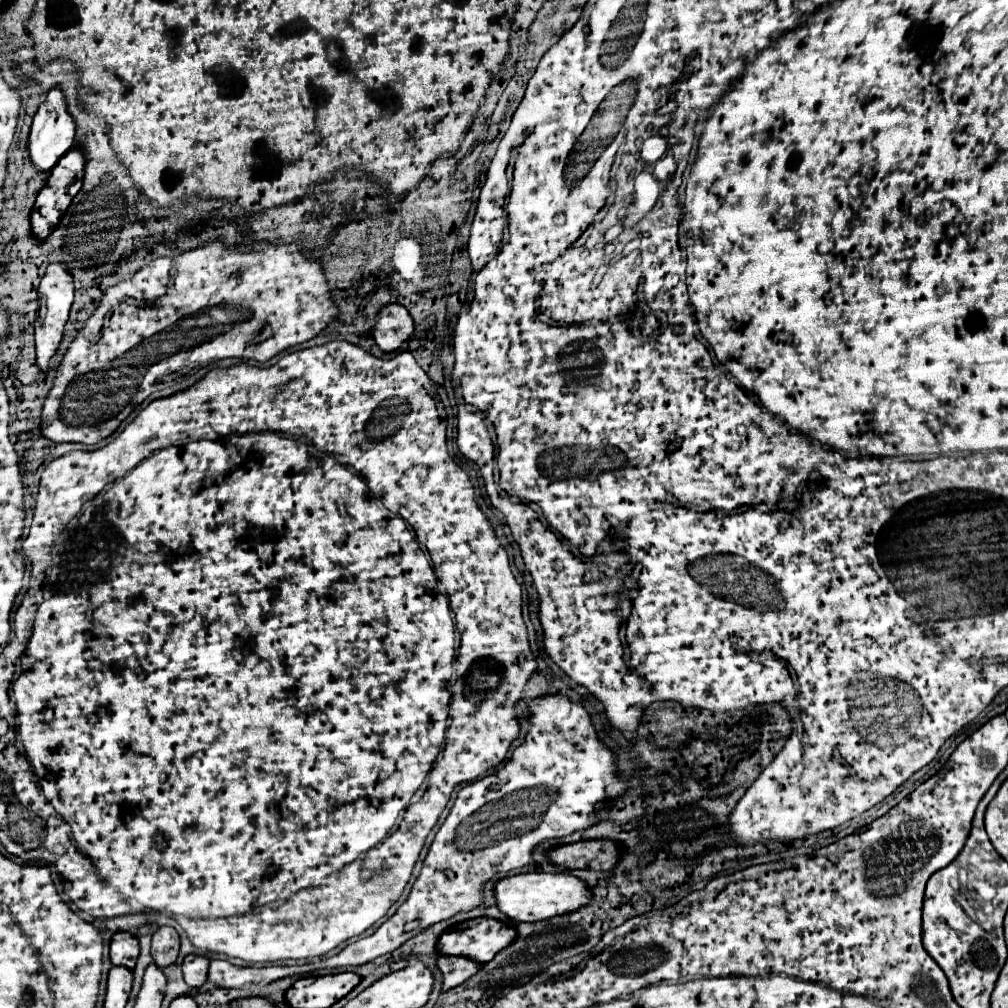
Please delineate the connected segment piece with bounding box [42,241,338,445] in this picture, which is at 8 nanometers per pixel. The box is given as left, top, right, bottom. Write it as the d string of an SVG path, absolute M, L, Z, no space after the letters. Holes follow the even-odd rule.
M220 241L186 251L172 259L156 259L142 267L132 279L110 287L98 311L88 319L78 337L70 343L44 403L42 417L48 419L42 435L50 441L94 445L112 435L120 423L150 397L150 383L168 373L186 373L194 363L210 363L210 359L242 357L260 363L272 359L280 351L304 343L318 335L338 309L330 301L330 287L316 261L304 259L296 245L260 245L260 251L238 253L228 251ZM268 325L272 335L264 343L252 343L260 329Z

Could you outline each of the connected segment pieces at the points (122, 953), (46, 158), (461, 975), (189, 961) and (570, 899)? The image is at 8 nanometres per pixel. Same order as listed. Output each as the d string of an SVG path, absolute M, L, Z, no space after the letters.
M120 931L112 937L112 941L110 941L110 961L112 961L112 965L122 965L122 967L134 969L138 953L140 953L140 947L138 947L138 941L136 941L134 935Z
M56 87L56 89L50 89L44 103L40 105L38 113L34 115L34 121L32 121L32 129L30 129L30 135L28 135L28 153L30 153L30 161L32 165L38 169L38 171L50 171L62 155L66 155L70 151L70 147L74 145L74 121L72 117L68 115L68 109L66 109L66 101L64 101L64 95L62 91Z
M438 957L438 969L442 971L442 991L448 991L452 987L458 987L468 977L472 977L480 965L476 961L470 961L466 957Z
M188 955L182 963L182 973L184 973L184 981L190 987L200 987L206 983L206 973L208 973L208 959L200 957L200 955Z
M520 873L504 877L494 887L496 907L510 917L514 923L520 921L542 921L556 915L576 911L590 901L590 891L584 881L566 873Z

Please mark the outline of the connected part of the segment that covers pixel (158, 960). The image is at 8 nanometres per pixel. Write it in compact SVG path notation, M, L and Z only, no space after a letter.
M160 927L152 937L152 959L158 967L168 967L178 957L180 939L176 929L172 927Z

